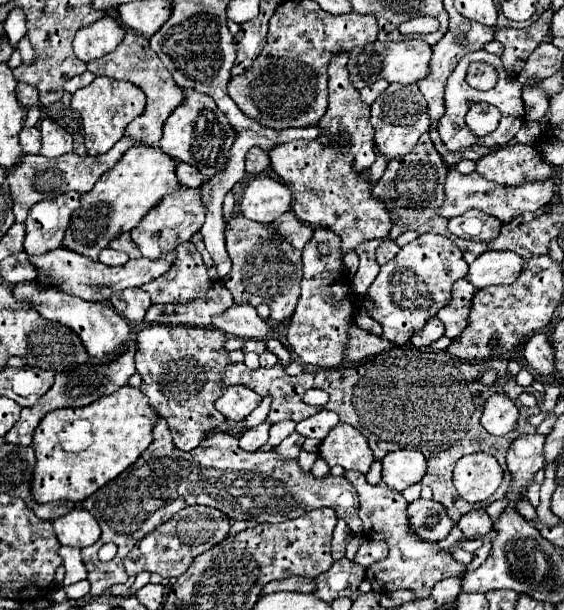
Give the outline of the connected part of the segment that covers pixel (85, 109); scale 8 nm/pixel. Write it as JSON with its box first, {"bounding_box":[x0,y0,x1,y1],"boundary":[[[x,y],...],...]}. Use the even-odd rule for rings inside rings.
{"bounding_box":[71,76,145,156],"boundary":[[[99,76],[89,86],[83,86],[73,94],[71,108],[75,108],[81,114],[87,154],[99,156],[99,154],[105,154],[109,148],[113,148],[113,144],[117,140],[121,140],[123,130],[127,128],[127,124],[143,112],[145,94],[143,94],[141,88],[137,88],[131,82],[111,80],[111,78]]]}

